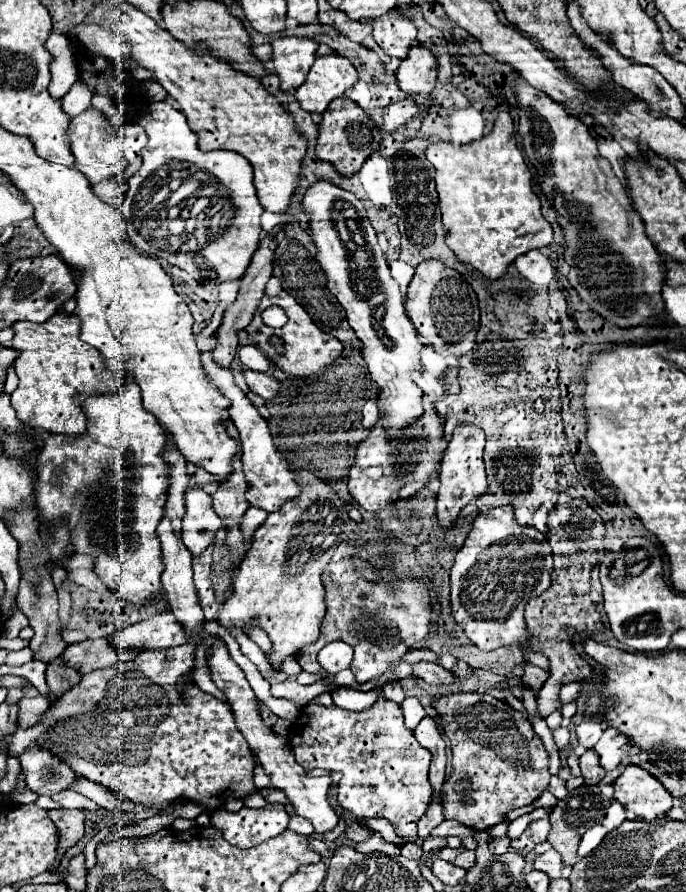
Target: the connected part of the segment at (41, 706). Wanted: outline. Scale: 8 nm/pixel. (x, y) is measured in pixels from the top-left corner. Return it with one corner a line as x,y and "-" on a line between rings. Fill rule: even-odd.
38,695
38,697
32,697
32,699
28,699
28,697
22,699
22,701
20,701
18,723
20,723
22,727
36,725
48,707
50,707
50,701
46,699
46,695

